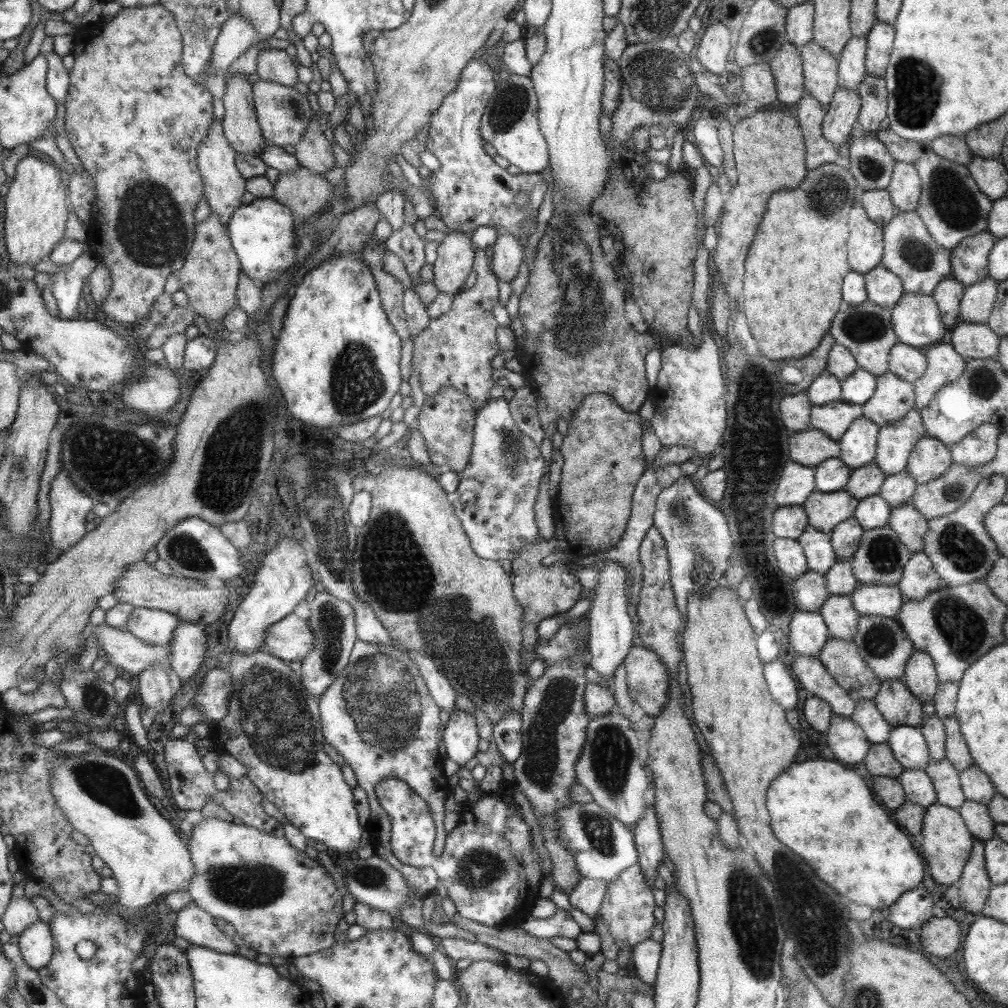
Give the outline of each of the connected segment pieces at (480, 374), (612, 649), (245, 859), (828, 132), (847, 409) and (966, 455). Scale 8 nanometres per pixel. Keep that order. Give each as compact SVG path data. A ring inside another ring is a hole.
M481 248L475 249L472 270L477 273L476 283L470 289L461 290L458 295L454 295L450 310L446 314L440 316L440 318L431 320L430 327L425 328L425 330L423 330L419 336L415 338L415 346L411 359L411 366L415 368L415 371L419 374L421 389L425 392L426 396L440 392L442 387L454 385L459 391L466 393L475 402L477 413L479 412L480 408L482 408L488 402L488 399L495 399L490 396L490 392L492 392L493 384L496 384L496 382L499 383L500 380L496 381L496 376L492 376L492 372L496 372L496 368L492 367L492 360L496 360L496 356L500 356L500 352L504 352L504 350L500 350L500 344L498 344L497 341L498 328L501 327L500 320L496 320L496 304L500 304L500 279L498 279L493 271L490 270L492 261L493 259L489 259L489 257L485 254L485 250Z
M606 562L604 569L599 572L598 579L599 583L594 588L597 597L592 601L586 615L589 624L588 643L591 644L588 649L592 657L589 666L598 672L599 685L612 689L612 695L614 695L614 672L627 658L627 654L633 647L632 640L634 640L634 623L628 614L628 600L624 595L628 574L617 562Z
M204 817L193 826L188 848L191 848L191 861L195 865L195 875L192 875L187 888L192 902L213 918L220 918L232 925L244 944L256 950L259 956L266 954L292 959L336 945L334 930L344 916L342 896L346 896L346 892L334 886L332 875L330 872L326 874L325 866L320 866L316 859L300 854L285 837L272 836L244 823L235 824L233 820Z
M841 88L835 92L831 107L827 111L827 118L823 120L823 136L837 146L846 144L852 126L860 114L858 90Z
M843 400L813 406L810 427L826 433L834 441L839 441L857 419L863 416L861 405L846 403Z
M992 424L982 425L951 449L951 458L960 466L976 468L991 463L998 455L1001 431Z

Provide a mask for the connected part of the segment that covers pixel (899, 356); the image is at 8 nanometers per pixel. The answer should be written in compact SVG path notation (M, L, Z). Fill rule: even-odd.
M895 344L891 348L890 371L897 377L911 381L913 384L926 374L926 358L922 351L907 344Z

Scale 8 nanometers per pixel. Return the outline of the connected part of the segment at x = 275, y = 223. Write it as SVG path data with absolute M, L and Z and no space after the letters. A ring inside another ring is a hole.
M271 197L254 198L251 203L240 205L227 225L232 244L240 260L243 260L244 274L261 289L264 283L280 276L296 260L295 216L292 216L292 213L291 208Z

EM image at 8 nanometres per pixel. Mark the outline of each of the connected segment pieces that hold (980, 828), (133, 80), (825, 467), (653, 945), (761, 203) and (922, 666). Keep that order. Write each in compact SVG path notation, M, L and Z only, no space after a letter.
M966 800L958 811L962 814L964 820L967 820L967 827L971 829L972 836L975 836L977 841L984 844L987 840L996 837L996 822L990 815L990 809L987 805Z
M160 3L156 5L152 5L151 7L144 8L124 8L121 12L119 12L116 17L111 19L104 19L102 21L102 28L100 28L100 34L97 36L90 36L88 38L88 42L86 42L85 51L77 57L76 67L72 72L72 85L70 86L71 95L68 97L68 102L66 106L66 129L68 131L68 137L72 142L79 158L82 160L83 164L87 166L89 172L95 176L95 179L98 182L99 186L99 199L101 200L101 212L98 216L96 216L96 222L94 222L94 232L96 235L92 235L90 239L90 252L97 258L99 264L104 264L112 271L112 278L114 283L113 291L110 293L109 299L103 304L102 309L103 312L107 315L108 319L116 320L120 323L132 323L133 326L136 326L140 323L140 318L146 318L146 314L150 312L150 308L152 308L152 303L158 296L164 292L164 284L166 284L168 274L172 274L174 270L181 270L183 268L183 264L187 260L187 256L191 252L191 248L194 245L194 226L192 226L192 216L194 216L194 208L196 208L196 204L198 204L198 200L205 196L204 190L202 190L202 173L199 171L198 165L198 148L201 142L204 140L207 132L209 131L211 122L214 120L214 111L212 111L212 101L213 96L210 91L205 88L203 84L198 84L195 80L192 80L192 77L189 77L183 68L183 39L182 39L182 31L178 27L178 22L175 20L175 16L172 12L168 12L168 9L164 9Z
M840 458L826 459L816 467L816 490L822 493L845 491L851 471Z
M651 939L644 940L632 948L631 963L634 972L645 984L652 986L659 975L659 962L662 959L663 945Z
M758 110L753 115L742 115L733 126L734 158L738 168L738 184L723 206L720 220L720 236L711 253L711 260L718 268L720 281L732 304L742 300L742 280L744 280L744 260L748 256L750 244L756 236L756 228L766 212L766 202L774 192L786 188L798 188L806 178L804 162L804 138L798 122L782 110Z
M916 650L909 659L904 683L918 697L920 703L932 702L939 688L939 677L935 661L921 650Z

